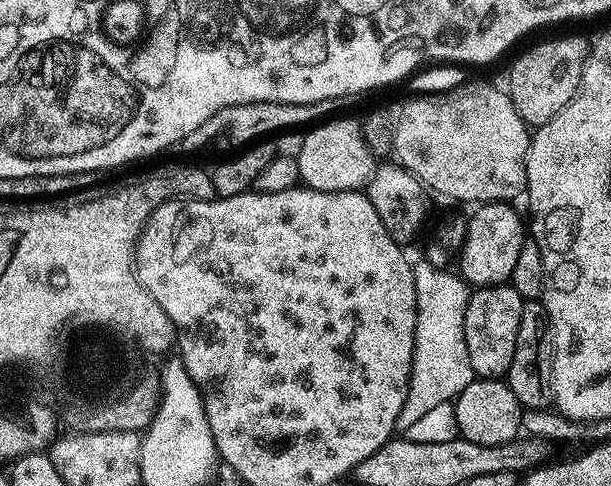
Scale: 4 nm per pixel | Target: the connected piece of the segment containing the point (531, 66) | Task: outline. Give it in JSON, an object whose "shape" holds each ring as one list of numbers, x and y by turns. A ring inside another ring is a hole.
{"shape":[[570,34,567,38,550,38,547,42,536,43,511,64,508,93,527,127,537,128,552,120,556,112,563,110,578,95,587,53,588,42,578,34]]}

